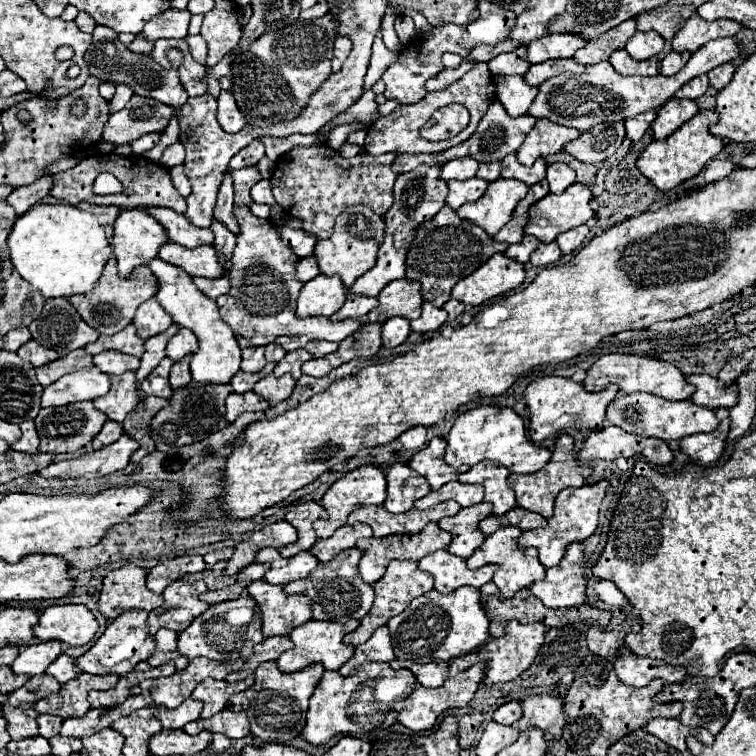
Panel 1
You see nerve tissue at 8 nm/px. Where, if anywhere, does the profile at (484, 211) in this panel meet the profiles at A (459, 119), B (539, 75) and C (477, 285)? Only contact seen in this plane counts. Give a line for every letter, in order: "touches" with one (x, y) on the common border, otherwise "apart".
A: apart
B: apart
C: apart

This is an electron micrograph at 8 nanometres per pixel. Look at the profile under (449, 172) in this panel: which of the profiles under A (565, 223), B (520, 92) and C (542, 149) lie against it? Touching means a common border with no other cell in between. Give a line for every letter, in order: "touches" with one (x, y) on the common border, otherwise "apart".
A: apart
B: apart
C: apart

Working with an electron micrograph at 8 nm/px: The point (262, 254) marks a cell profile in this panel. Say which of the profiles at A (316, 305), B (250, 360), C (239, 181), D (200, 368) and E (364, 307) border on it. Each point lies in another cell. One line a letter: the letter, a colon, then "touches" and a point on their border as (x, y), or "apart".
A: touches (306, 317)
B: touches (251, 344)
C: touches (242, 206)
D: touches (222, 318)
E: touches (347, 318)

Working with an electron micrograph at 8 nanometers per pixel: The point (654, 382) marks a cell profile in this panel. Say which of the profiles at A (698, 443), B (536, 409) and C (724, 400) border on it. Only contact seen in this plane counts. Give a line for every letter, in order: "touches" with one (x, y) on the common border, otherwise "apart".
A: apart
B: touches (602, 389)
C: touches (690, 384)

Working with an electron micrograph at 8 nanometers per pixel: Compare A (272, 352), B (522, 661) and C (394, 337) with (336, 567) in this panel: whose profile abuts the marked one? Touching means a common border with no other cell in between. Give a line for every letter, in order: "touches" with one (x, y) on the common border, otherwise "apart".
A: apart
B: apart
C: apart

